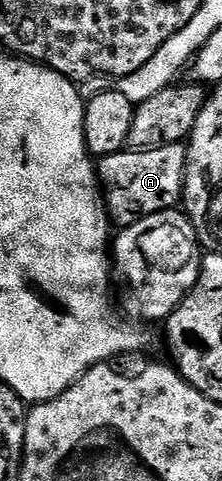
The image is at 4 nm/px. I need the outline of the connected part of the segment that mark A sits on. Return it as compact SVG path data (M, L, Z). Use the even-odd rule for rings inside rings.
M180 143L156 149L125 147L120 153L98 158L97 172L108 218L119 227L132 225L149 215L157 215L157 211L174 209L182 202L187 175L187 146Z

